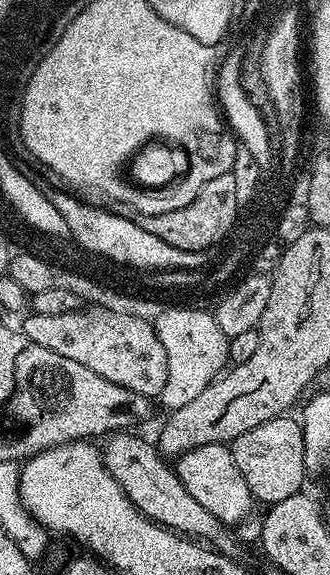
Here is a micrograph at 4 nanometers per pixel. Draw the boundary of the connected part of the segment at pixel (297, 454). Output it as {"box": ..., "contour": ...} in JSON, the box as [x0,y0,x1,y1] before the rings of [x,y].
{"box":[230,415,305,507],"contour":[[[292,415],[275,417],[253,427],[230,442],[230,448],[238,471],[242,471],[242,479],[246,479],[246,487],[250,487],[257,502],[265,501],[265,506],[271,507],[305,488],[304,427]]]}

